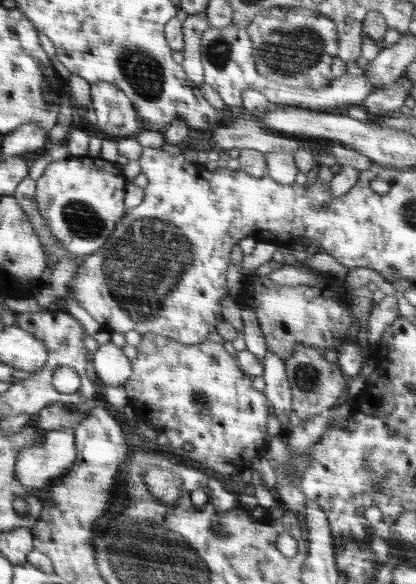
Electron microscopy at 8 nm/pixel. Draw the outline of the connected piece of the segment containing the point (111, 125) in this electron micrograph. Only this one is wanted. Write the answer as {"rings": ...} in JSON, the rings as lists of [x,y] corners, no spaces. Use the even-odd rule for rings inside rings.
{"rings":[[[107,82],[90,85],[92,106],[97,114],[97,126],[107,138],[118,139],[136,135],[140,128],[137,113],[130,99],[115,85]]]}

